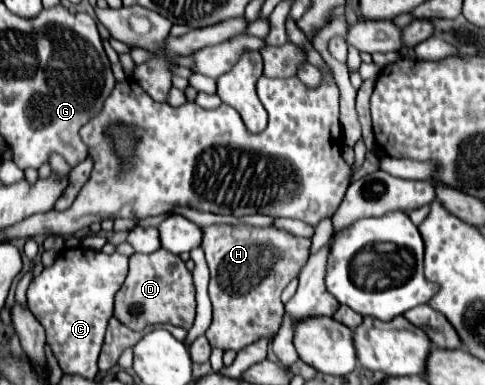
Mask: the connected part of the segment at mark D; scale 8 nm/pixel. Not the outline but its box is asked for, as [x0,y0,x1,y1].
[113,250,195,332]

